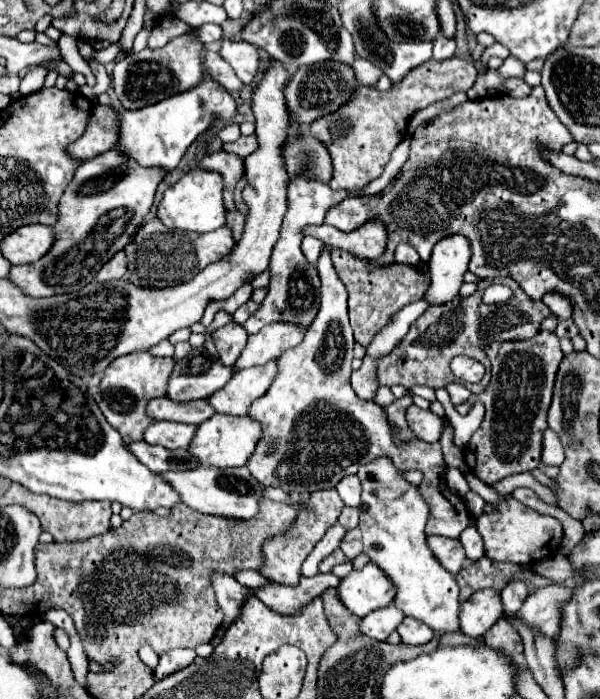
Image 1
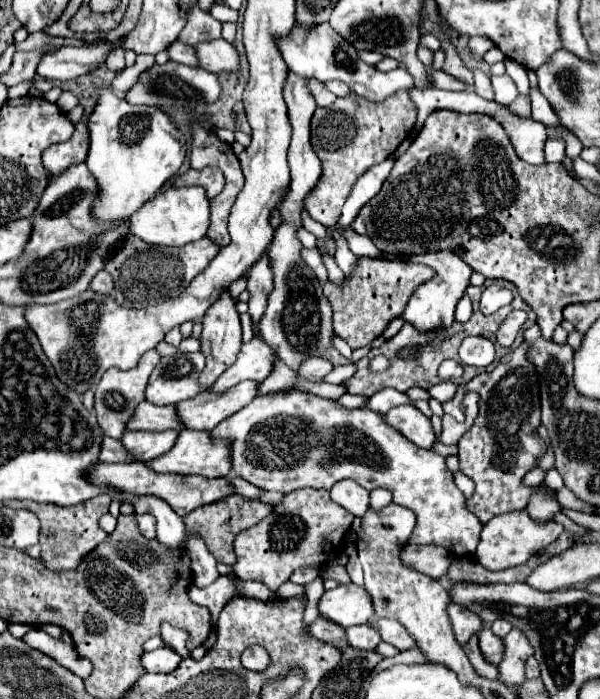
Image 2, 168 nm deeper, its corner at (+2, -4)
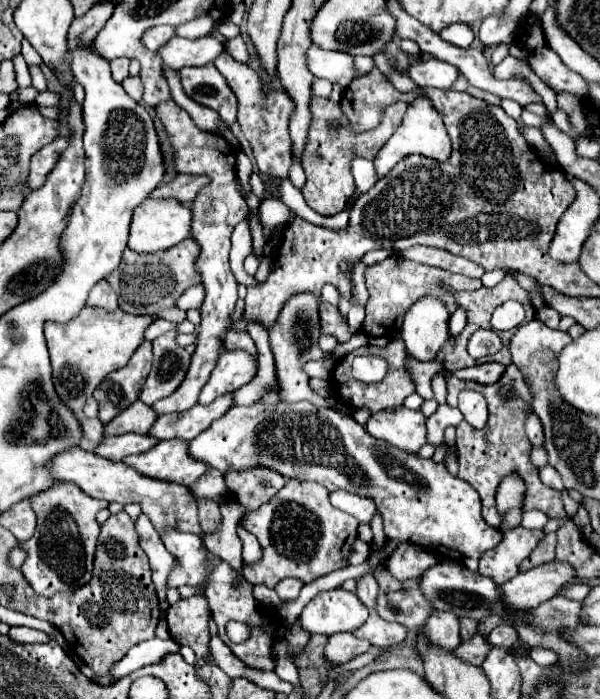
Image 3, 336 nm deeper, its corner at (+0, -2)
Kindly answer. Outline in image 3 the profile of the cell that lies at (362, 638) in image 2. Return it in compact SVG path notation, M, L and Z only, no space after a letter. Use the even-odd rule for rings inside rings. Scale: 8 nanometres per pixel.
M338 632L336 636L332 636L328 640L324 656L334 664L344 664L344 662L368 652L368 648L370 648L368 640L356 638L352 632Z

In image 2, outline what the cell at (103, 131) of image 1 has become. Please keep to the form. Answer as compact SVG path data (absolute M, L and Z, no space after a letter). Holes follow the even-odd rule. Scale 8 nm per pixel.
M78 122L70 140L62 144L52 144L42 152L42 162L52 176L58 176L68 166L84 162L86 154L88 154L88 128L84 122Z

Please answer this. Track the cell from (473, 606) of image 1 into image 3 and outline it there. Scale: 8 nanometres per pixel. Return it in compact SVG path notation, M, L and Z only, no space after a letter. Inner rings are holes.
M434 610L426 624L426 636L442 648L456 648L460 644L460 618L452 612Z

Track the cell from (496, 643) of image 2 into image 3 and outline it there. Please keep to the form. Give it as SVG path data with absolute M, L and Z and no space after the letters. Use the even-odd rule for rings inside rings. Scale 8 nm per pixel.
M480 632L474 634L468 642L462 642L458 648L454 648L456 656L460 656L462 660L466 660L474 666L482 666L488 652L490 652L490 642L488 642L488 638L480 636Z

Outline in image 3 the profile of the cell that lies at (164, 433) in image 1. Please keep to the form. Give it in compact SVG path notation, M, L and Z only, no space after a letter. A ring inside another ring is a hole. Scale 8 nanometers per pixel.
M142 434L106 436L104 444L100 444L100 448L96 448L96 454L104 456L104 458L108 458L112 462L120 462L126 456L148 452L156 444L158 444L158 440L154 436L148 436L148 434L144 434L144 436Z

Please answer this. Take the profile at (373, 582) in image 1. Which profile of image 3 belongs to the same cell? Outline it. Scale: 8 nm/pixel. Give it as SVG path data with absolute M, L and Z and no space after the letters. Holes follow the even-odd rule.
M334 588L316 594L300 614L300 624L308 634L354 632L368 620L368 608L354 592Z

